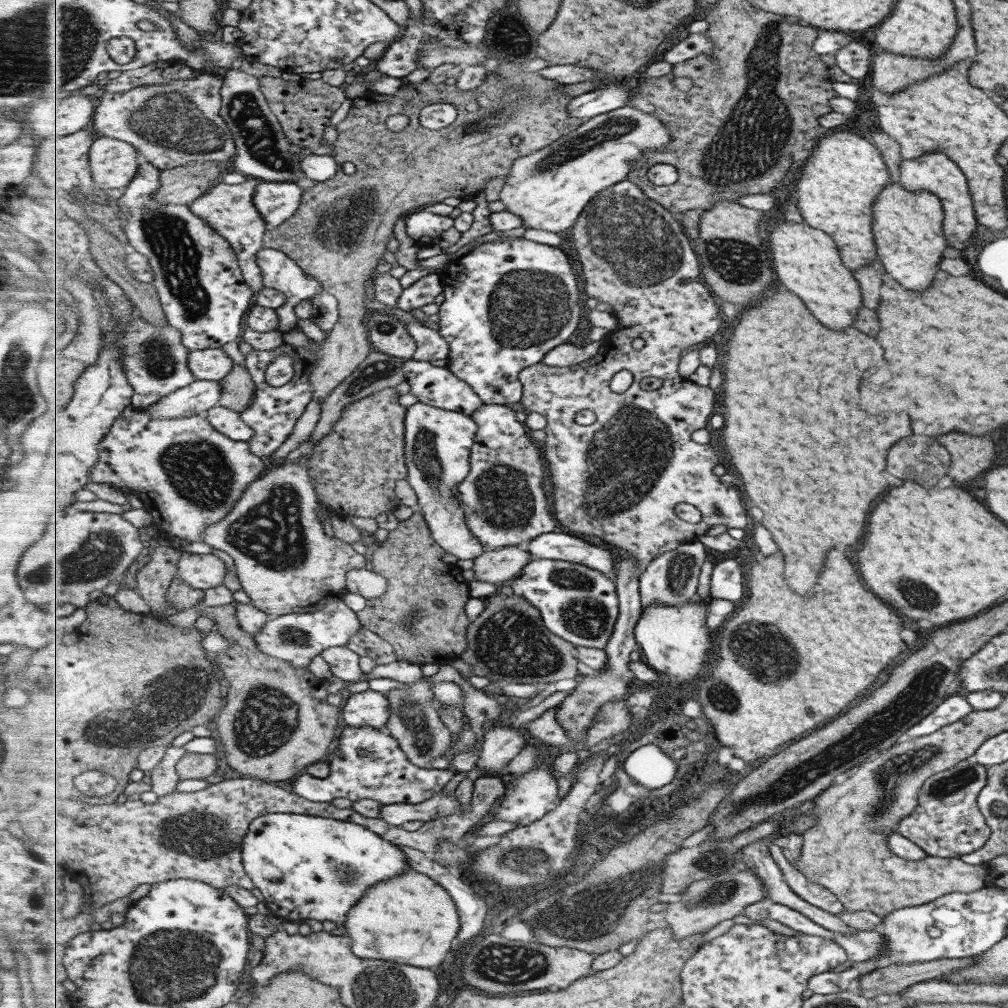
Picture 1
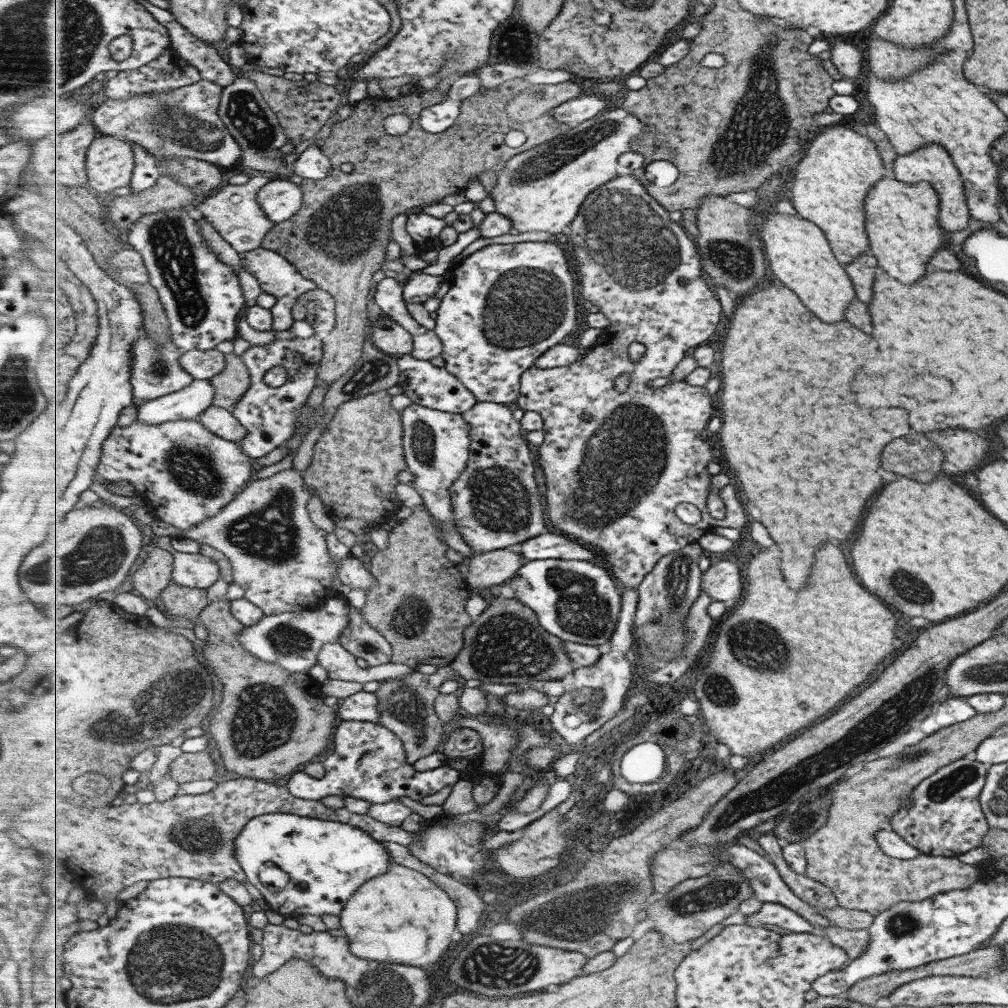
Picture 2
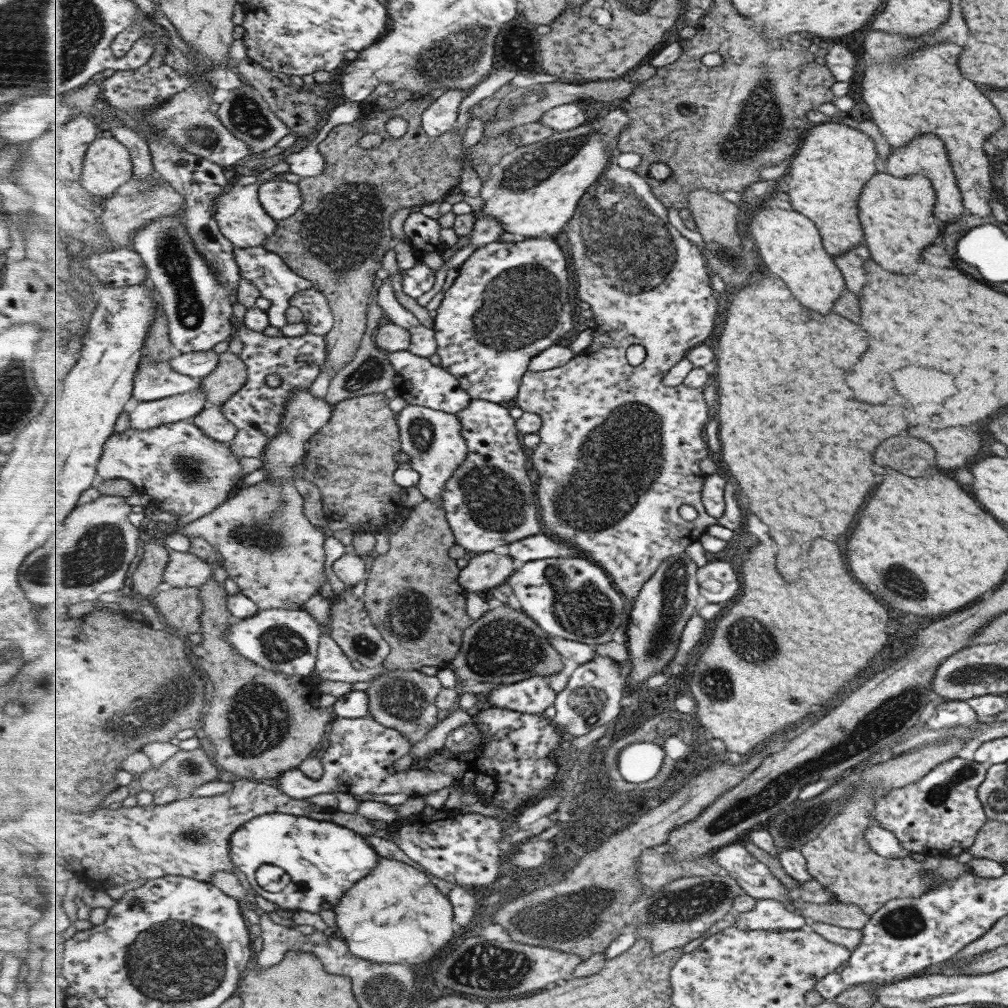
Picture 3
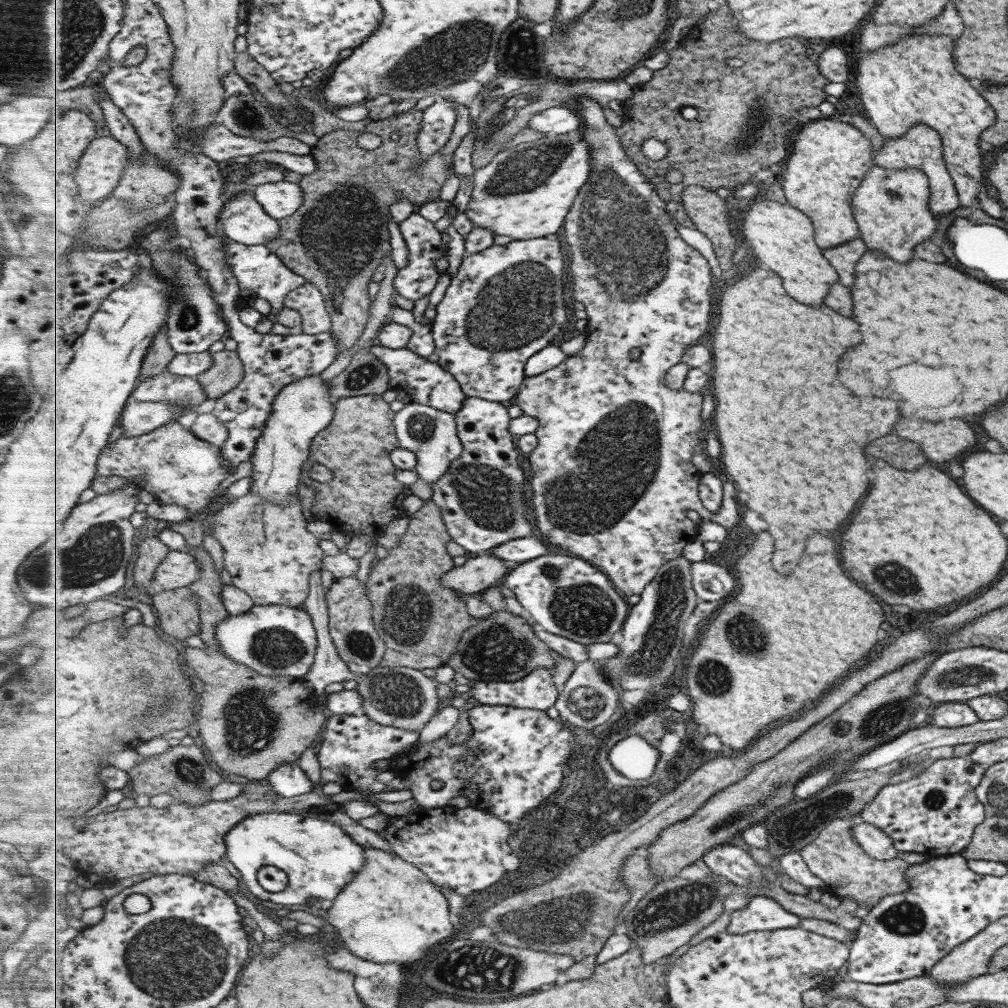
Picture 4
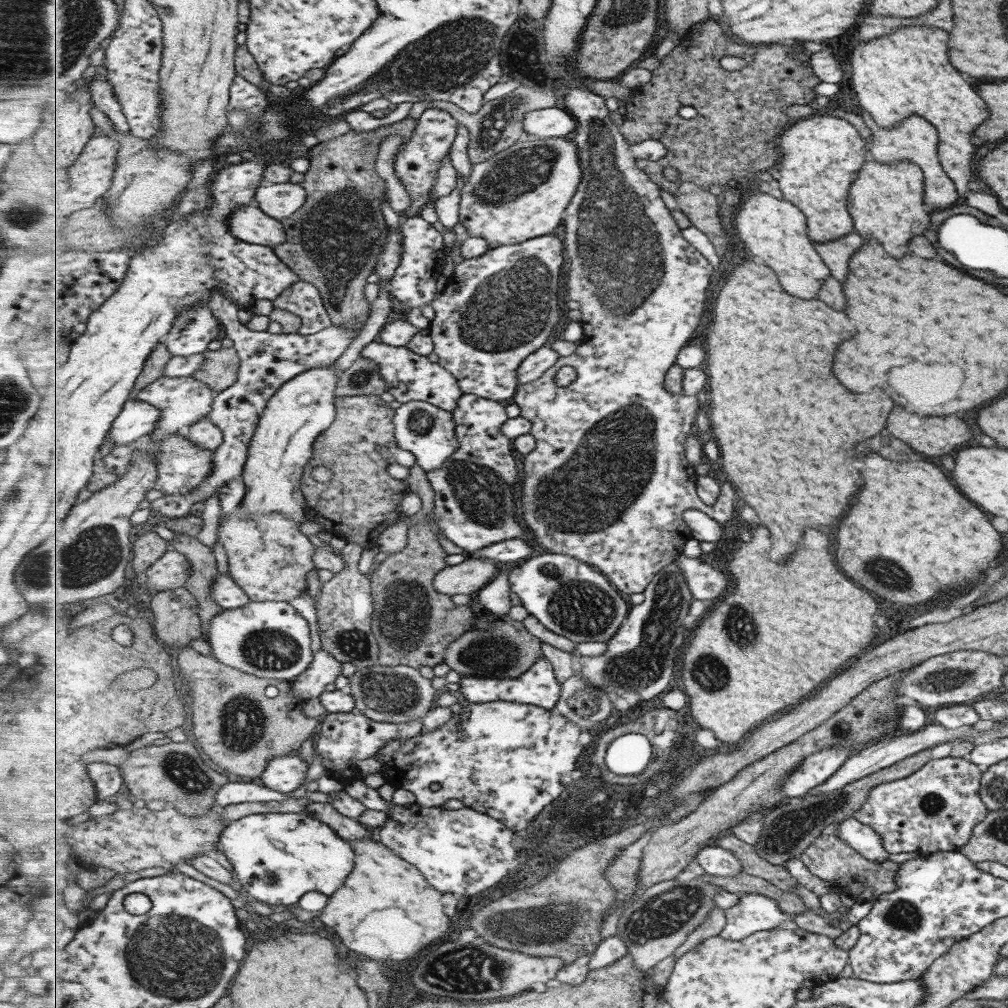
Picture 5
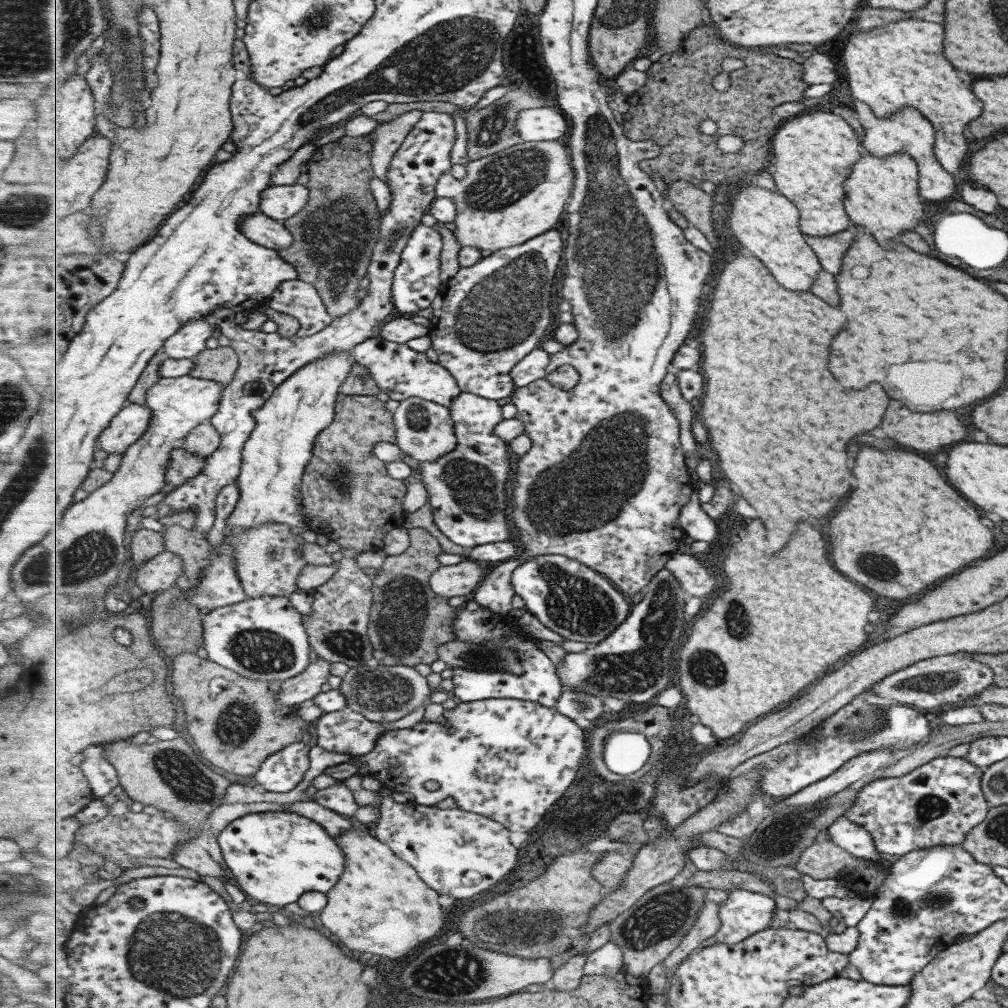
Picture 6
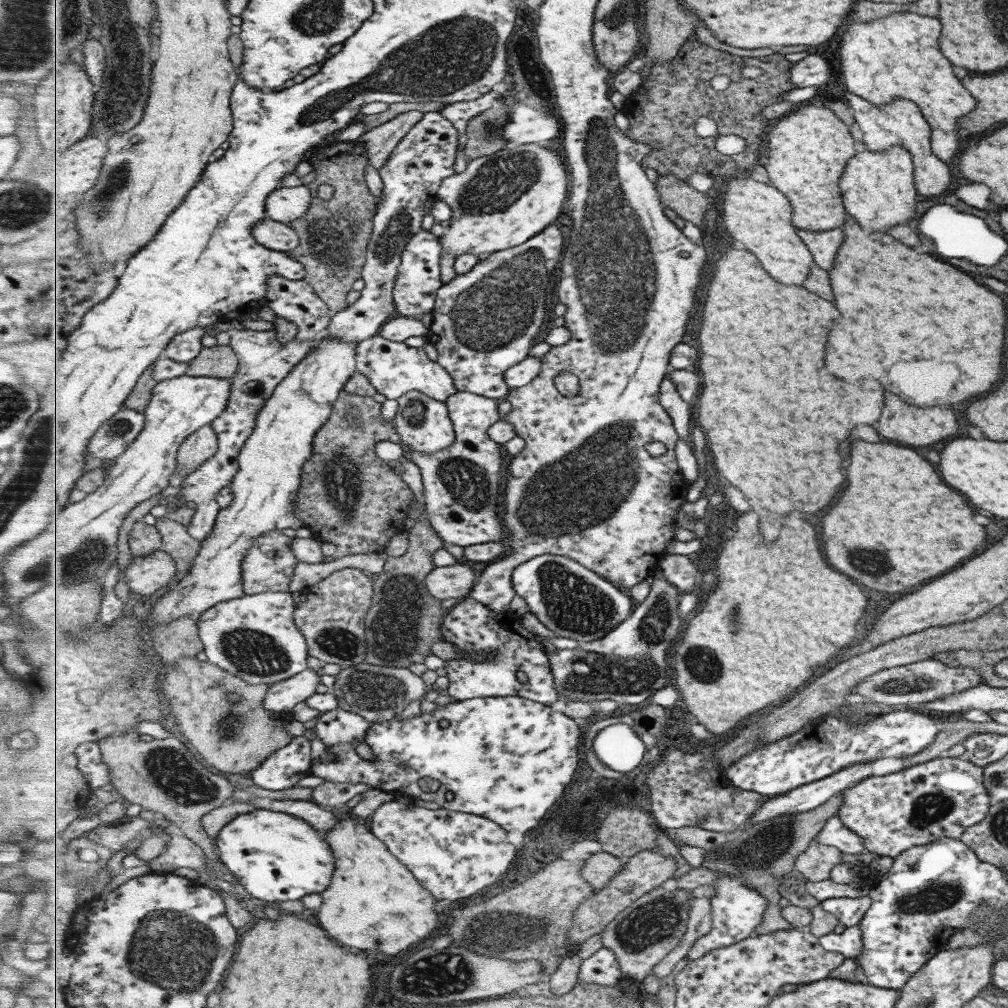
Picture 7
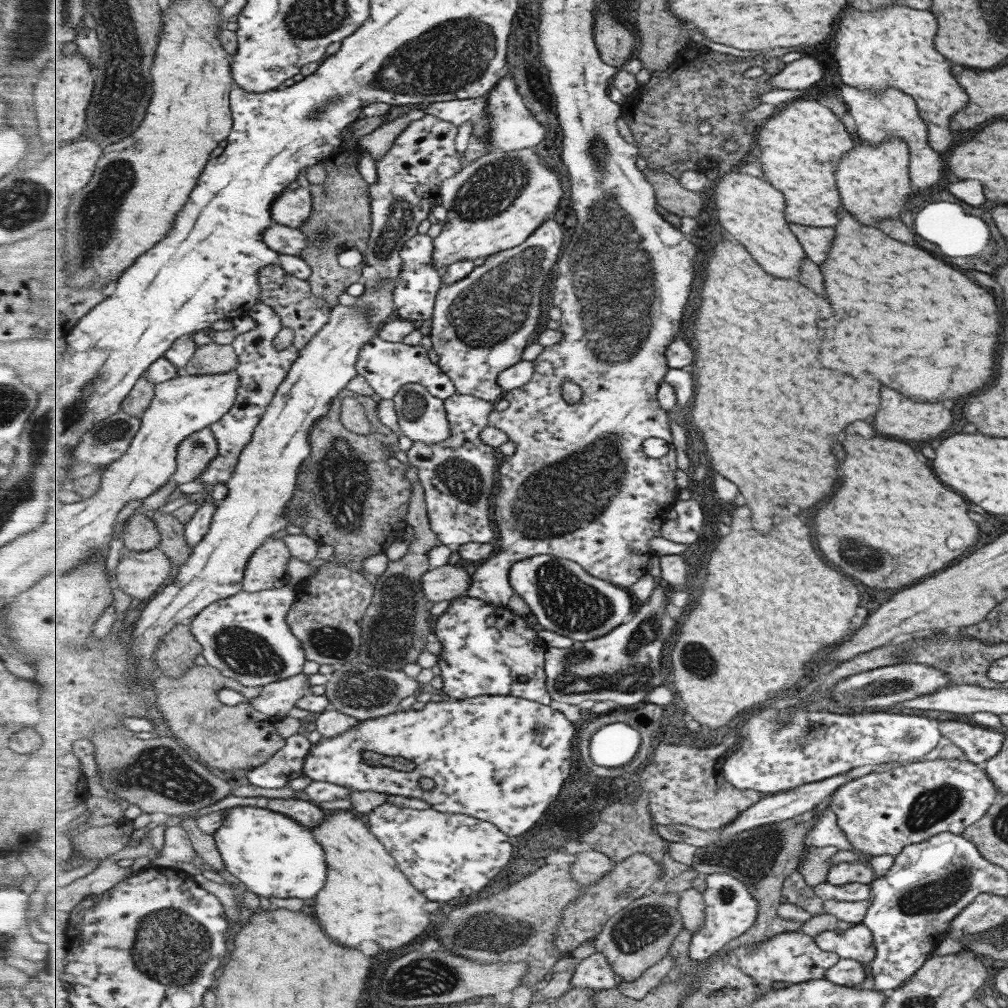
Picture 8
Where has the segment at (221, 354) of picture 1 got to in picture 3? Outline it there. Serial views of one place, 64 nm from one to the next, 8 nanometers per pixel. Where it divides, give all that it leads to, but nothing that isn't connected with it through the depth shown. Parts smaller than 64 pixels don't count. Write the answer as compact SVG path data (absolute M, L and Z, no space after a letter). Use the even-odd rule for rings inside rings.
M193 351L190 353L178 353L171 360L173 368L181 374L203 379L215 372L219 366L219 354L214 351Z

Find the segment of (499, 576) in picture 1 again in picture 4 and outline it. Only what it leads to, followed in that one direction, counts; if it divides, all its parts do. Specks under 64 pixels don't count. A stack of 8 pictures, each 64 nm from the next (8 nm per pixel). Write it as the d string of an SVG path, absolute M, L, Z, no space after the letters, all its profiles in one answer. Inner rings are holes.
M491 552L467 560L463 566L453 568L444 576L447 587L470 595L483 593L491 586L502 582L514 565Z

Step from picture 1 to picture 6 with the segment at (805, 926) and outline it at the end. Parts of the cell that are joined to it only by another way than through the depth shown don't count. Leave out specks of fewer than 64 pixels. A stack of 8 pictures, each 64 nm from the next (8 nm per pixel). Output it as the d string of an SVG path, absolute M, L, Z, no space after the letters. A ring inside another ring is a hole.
M734 889L727 893L729 897L719 904L719 915L721 915L723 926L721 926L721 930L715 936L705 940L701 947L712 945L713 943L737 944L743 942L749 936L769 929L770 924L773 922L773 914L778 910L773 897L762 893L750 892L748 889Z

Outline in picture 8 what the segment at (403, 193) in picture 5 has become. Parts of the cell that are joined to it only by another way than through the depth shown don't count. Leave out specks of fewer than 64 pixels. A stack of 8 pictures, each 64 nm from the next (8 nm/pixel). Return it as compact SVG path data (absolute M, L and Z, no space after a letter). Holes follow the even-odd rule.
M421 108L413 109L405 115L399 115L397 119L389 121L389 123L383 123L371 134L359 138L357 145L367 148L375 161L381 160L395 146L395 140L409 128L409 124L415 122L415 120L421 120L425 115L426 112Z

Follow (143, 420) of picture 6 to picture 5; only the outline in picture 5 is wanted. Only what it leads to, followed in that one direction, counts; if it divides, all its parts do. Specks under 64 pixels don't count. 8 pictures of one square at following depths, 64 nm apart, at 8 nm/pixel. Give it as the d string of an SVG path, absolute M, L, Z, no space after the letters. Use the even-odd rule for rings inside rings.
M131 398L124 411L113 423L109 441L115 445L127 445L147 436L159 426L162 411L153 404Z

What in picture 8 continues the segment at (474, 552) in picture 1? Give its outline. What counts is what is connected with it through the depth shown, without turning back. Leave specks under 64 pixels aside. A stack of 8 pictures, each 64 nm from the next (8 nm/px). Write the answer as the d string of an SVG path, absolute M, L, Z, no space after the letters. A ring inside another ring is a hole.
M409 384L393 399L398 424L411 441L444 443L451 436L451 421L443 400L432 396L425 386Z

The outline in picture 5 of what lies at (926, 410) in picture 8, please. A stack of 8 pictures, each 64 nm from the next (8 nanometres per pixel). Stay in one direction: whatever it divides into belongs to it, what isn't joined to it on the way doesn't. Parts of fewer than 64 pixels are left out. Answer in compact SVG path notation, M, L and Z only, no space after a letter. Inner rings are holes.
M893 406L891 414L889 414L887 432L907 443L913 450L922 452L926 456L935 456L935 458L951 454L951 452L967 446L967 442L971 440L967 424L961 422L959 418L955 418L955 416L947 416L947 418L933 418L933 416L929 416L929 418L923 418L923 416L907 414L899 406Z

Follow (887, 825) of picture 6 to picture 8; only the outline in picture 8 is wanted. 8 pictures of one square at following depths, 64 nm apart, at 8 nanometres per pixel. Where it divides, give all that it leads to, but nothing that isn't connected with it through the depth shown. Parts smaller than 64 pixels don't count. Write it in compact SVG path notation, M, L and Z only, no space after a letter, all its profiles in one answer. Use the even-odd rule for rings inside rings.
M936 758L925 759L919 762L909 762L904 763L896 767L888 768L889 772L883 772L882 774L869 773L861 778L857 778L847 782L845 785L833 790L829 794L829 802L825 802L827 807L832 810L836 816L836 823L839 825L841 832L844 833L845 837L849 839L851 843L851 850L857 852L862 852L863 854L869 854L872 856L897 856L901 852L901 848L907 846L907 844L915 844L921 842L921 840L927 840L931 836L939 834L939 832L951 832L951 834L961 834L965 827L968 827L970 824L977 823L977 820L981 819L981 816L985 815L985 812L991 806L993 800L998 798L997 790L992 786L992 781L988 780L988 777L985 775L983 767L977 764L969 763L963 759L955 760L941 760Z

